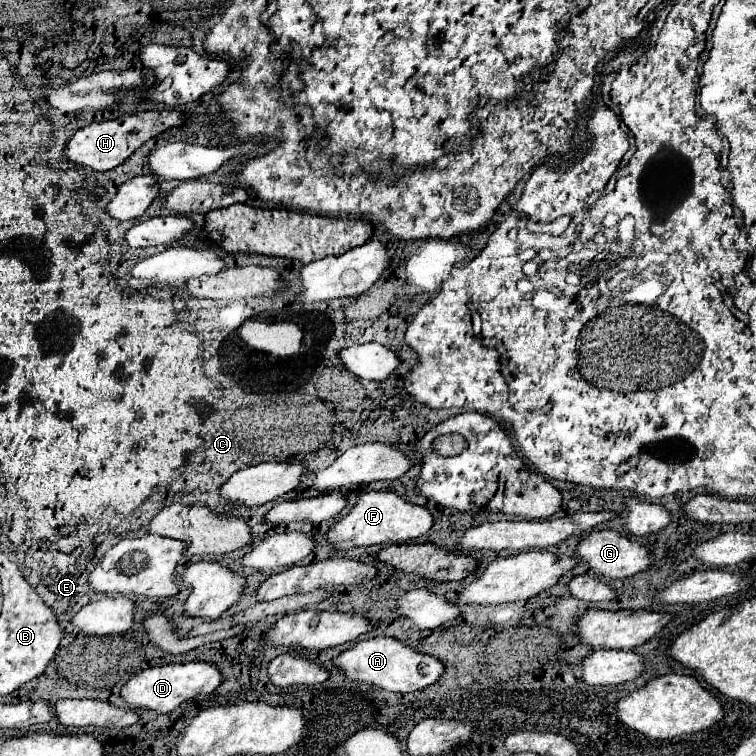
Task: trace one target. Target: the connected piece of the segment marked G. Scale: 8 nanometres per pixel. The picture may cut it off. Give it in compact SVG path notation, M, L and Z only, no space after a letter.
M609 529L589 533L581 539L575 547L575 555L589 563L599 577L611 579L631 577L653 563L651 553L643 545Z

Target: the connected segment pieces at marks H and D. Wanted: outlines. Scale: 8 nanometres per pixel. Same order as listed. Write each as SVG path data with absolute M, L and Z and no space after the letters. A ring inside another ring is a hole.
M145 111L145 113L137 113L137 115L123 115L123 117L113 119L113 121L91 123L91 125L79 129L67 141L63 153L69 161L91 167L93 171L109 171L109 169L121 165L147 139L163 133L169 127L181 125L181 123L183 123L181 111Z
M205 661L157 665L157 667L149 667L135 673L121 687L121 699L133 709L151 709L155 713L171 713L183 701L201 693L211 693L215 687L219 687L219 683L221 683L221 673L217 671L215 665L205 663Z

